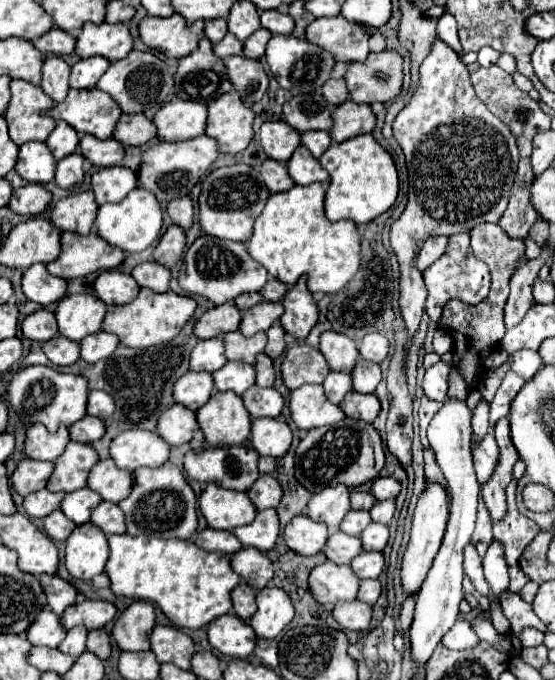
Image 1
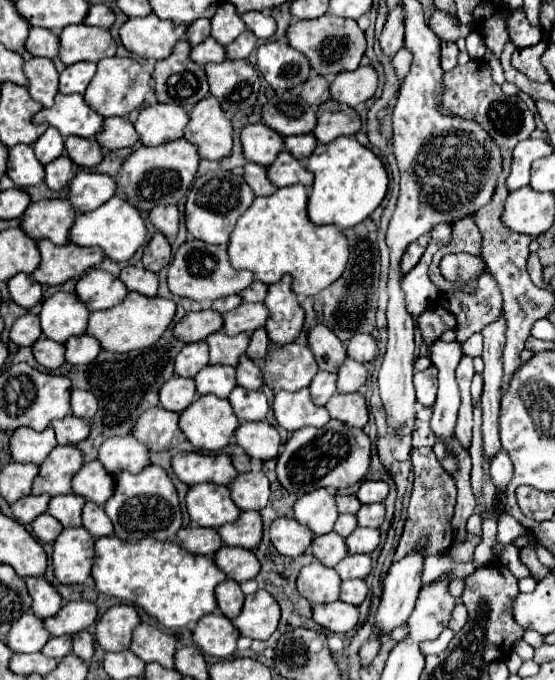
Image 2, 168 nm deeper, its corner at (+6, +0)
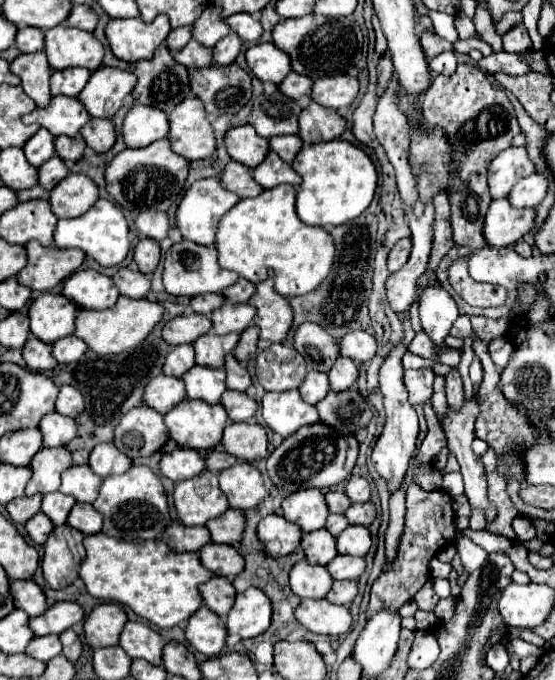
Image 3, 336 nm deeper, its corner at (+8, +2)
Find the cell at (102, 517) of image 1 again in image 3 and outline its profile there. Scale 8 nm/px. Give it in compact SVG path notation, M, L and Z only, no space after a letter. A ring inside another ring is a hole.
M75 503L67 523L75 527L77 531L83 531L83 535L93 535L99 533L103 527L101 513L97 513L89 503Z

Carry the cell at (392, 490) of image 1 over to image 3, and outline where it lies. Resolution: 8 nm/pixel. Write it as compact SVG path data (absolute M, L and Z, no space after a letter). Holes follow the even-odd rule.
M351 475L351 479L347 481L347 487L345 487L345 493L353 503L365 503L365 501L369 501L369 495L371 495L367 479L359 477L359 475Z

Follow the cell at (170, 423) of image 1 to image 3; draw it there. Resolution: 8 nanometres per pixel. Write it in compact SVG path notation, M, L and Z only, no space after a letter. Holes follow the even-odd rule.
M141 405L123 415L115 431L115 447L131 459L149 457L157 453L167 441L167 427L163 415L147 405Z

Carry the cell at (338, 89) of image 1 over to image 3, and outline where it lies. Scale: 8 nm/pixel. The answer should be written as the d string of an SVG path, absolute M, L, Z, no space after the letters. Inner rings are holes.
M291 71L291 73L285 77L285 81L279 83L279 91L281 91L283 95L289 95L291 99L299 99L299 97L303 97L303 95L311 95L311 85L313 85L313 81L311 81L309 77Z

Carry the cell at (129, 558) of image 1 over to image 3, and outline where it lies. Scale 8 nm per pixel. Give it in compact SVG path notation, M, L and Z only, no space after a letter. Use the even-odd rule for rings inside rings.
M105 533L87 535L83 545L87 555L81 563L79 577L89 595L123 603L159 629L169 629L187 621L203 605L197 587L209 581L213 573L201 565L197 553L177 553L163 541L119 541Z

